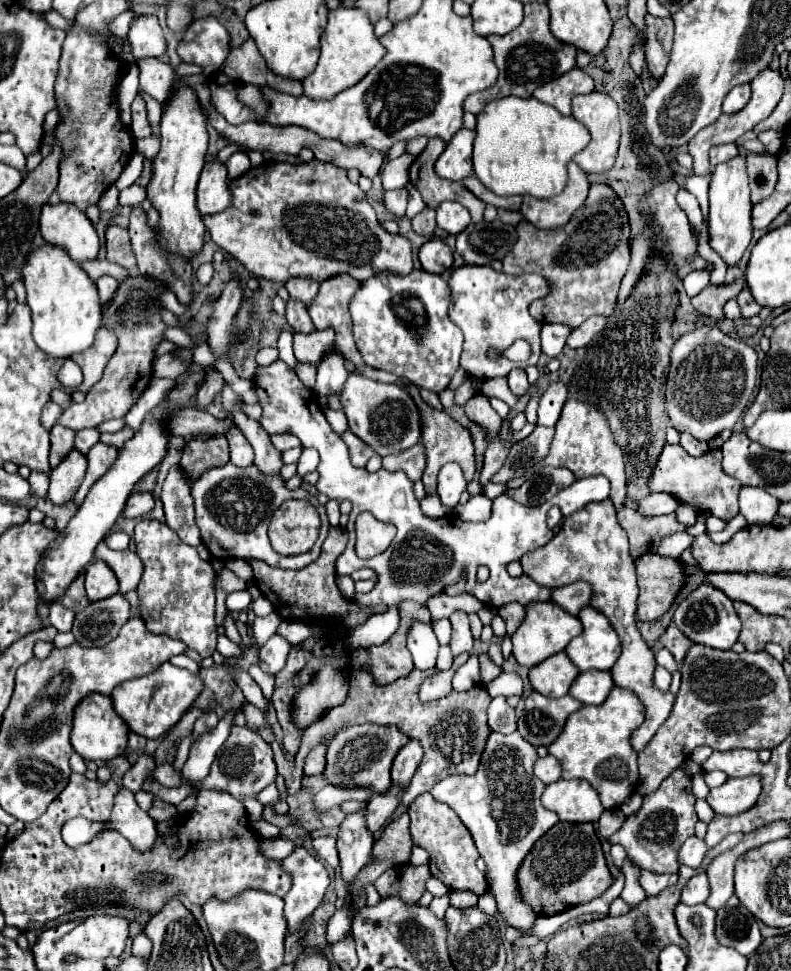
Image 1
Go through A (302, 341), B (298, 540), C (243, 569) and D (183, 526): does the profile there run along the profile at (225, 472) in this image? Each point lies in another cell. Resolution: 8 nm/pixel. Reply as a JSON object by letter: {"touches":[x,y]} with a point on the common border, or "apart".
{"A":"apart","B":{"touches":[315,537]},"C":{"touches":[232,558]},"D":{"touches":[194,514]}}

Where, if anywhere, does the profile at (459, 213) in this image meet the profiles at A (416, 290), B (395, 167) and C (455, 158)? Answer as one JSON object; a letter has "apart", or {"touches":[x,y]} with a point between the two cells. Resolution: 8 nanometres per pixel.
{"A":"apart","B":"apart","C":"apart"}

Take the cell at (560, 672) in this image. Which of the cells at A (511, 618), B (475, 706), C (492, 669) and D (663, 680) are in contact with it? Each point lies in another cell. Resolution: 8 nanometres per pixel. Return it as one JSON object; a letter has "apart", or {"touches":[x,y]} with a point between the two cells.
{"A":"apart","B":"apart","C":"apart","D":"apart"}

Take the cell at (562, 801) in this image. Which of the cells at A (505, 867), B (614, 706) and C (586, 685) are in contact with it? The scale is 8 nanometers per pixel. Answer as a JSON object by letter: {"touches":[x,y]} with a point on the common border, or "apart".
{"A":{"touches":[547,807]},"B":{"touches":[590,785]},"C":"apart"}

